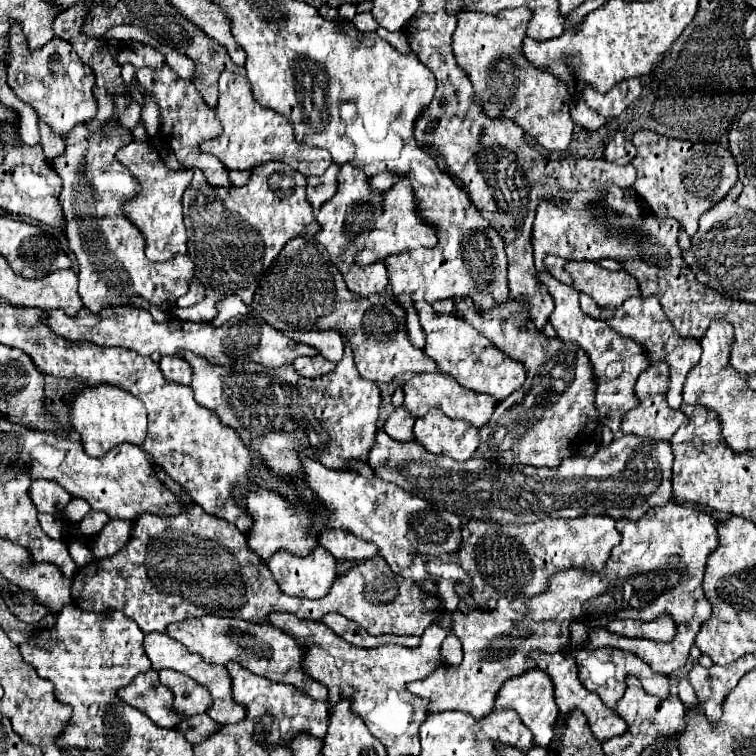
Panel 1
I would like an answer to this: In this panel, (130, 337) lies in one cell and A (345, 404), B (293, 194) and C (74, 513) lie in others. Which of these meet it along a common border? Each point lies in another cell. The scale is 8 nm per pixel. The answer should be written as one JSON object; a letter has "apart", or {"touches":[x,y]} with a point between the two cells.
{"A":{"touches":[234,364]},"B":{"touches":[190,320]},"C":"apart"}

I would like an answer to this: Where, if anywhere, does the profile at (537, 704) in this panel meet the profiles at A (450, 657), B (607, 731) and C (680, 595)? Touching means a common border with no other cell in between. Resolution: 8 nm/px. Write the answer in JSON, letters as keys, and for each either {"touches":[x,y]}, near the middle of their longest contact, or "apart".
{"A":"apart","B":{"touches":[553,690]},"C":{"touches":[501,687]}}

